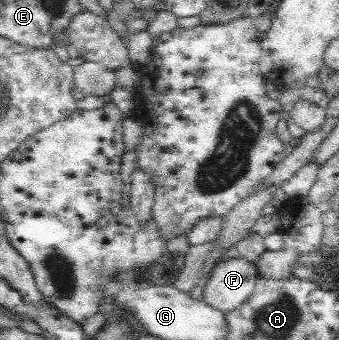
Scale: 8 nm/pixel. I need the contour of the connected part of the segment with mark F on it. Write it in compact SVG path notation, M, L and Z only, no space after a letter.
M226 258L213 270L206 283L204 296L211 309L220 313L236 310L254 292L259 270L244 258Z

